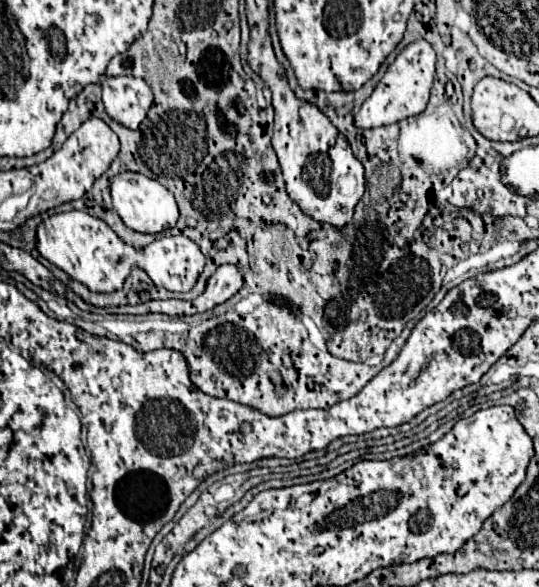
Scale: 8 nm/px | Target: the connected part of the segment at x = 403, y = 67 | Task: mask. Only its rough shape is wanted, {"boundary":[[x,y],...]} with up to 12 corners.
{"boundary":[[412,41],[354,115],[360,129],[426,109],[436,53]]}

